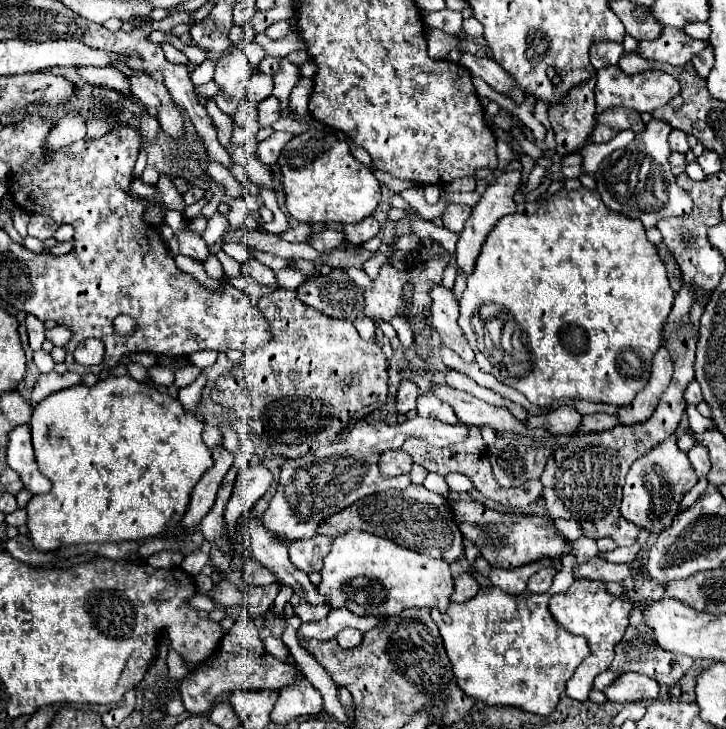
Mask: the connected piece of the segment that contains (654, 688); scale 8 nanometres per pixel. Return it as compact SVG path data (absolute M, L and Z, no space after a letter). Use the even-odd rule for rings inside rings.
M629 672L629 674L619 676L603 692L605 692L607 700L611 700L611 702L619 702L619 704L643 702L643 704L649 704L649 702L653 702L657 698L659 684L655 680L651 680L651 678L647 678L647 676Z

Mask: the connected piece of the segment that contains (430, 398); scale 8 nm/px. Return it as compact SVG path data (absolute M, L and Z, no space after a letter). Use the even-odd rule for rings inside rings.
M421 394L417 398L417 414L425 416L425 418L437 418L437 420L443 420L449 424L457 422L453 408L449 404L445 404L443 400L435 398L433 394Z

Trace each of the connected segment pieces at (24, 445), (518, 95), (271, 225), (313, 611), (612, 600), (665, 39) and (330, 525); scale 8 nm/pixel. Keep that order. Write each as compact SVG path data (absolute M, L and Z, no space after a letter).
M27 424L11 430L7 444L7 464L19 472L23 486L31 490L31 494L43 494L51 490L51 482L37 468L31 446L31 428Z
M461 50L461 60L459 60L461 66L465 66L467 70L471 70L473 76L479 76L483 78L493 90L513 98L515 102L523 102L525 96L521 90L515 88L511 76L491 58L491 56L475 56L475 54L469 54L469 52L463 52Z
M277 202L277 216L271 222L262 222L262 227L270 233L278 234L289 230L290 225L286 215L281 211Z
M293 594L293 598L289 602L293 606L293 614L297 614L301 618L301 622L317 622L317 620L323 620L329 614L329 610L331 610L325 604L321 604L321 606L307 604L307 600L301 600L297 594Z
M575 580L567 592L555 594L549 600L549 612L555 618L555 622L571 632L571 634L581 634L587 638L587 644L591 648L591 656L575 670L575 674L569 678L565 694L573 700L587 700L589 692L593 688L593 678L601 672L605 672L613 660L613 648L615 644L623 638L625 628L629 626L629 610L631 602L611 596L605 590L603 582L593 582L593 580Z
M665 28L657 40L639 42L637 52L649 62L665 62L671 66L685 66L705 46L707 46L705 40L693 40L693 38L685 36L683 30Z
M411 484L405 490L385 490L381 494L361 498L357 500L357 504L345 508L337 516L327 518L317 528L317 534L337 536L341 532L347 532L349 528L371 532L375 536L393 540L395 544L401 544L405 548L411 548L415 552L433 558L445 558L447 564L453 564L459 556L465 554L461 532L457 524L453 524L453 520L449 518L443 496L429 492L425 486L417 486L417 484Z

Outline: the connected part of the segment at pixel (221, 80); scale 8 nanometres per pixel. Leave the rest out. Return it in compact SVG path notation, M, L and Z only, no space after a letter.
M233 48L217 60L213 80L221 88L221 94L215 96L215 102L221 112L235 116L237 106L245 100L249 78L251 78L251 66L241 48Z

